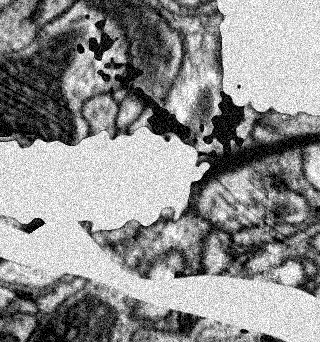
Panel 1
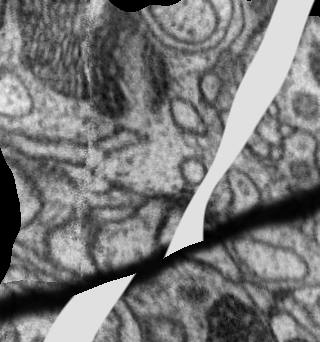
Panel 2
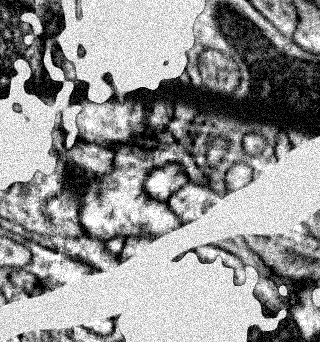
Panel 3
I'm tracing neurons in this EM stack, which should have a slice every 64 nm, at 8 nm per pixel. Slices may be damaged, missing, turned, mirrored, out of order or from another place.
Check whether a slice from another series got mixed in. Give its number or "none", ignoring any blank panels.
none

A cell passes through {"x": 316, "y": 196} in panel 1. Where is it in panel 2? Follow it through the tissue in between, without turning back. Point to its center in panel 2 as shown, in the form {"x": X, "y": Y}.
{"x": 34, "y": 236}

